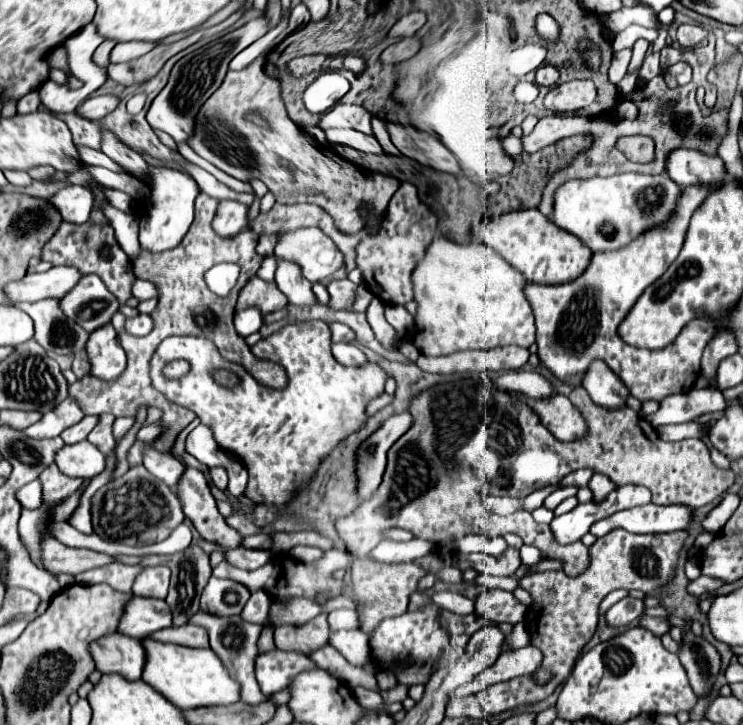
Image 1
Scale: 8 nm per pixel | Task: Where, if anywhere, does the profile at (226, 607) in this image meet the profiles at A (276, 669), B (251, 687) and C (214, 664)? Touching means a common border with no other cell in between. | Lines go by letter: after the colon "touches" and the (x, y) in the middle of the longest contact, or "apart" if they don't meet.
A: apart
B: touches (229, 616)
C: apart

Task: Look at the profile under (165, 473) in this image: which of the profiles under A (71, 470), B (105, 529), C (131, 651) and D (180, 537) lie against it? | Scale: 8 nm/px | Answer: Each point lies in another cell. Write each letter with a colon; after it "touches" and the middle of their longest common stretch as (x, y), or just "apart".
A: apart
B: touches (158, 478)
C: apart
D: apart

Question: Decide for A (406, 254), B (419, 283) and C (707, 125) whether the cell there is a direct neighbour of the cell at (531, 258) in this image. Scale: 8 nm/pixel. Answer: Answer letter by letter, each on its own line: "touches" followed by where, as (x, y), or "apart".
A: apart
B: touches (502, 258)
C: touches (542, 213)

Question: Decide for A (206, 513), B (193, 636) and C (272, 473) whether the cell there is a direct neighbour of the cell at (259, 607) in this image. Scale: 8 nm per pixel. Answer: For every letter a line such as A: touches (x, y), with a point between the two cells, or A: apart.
A: apart
B: apart
C: apart

